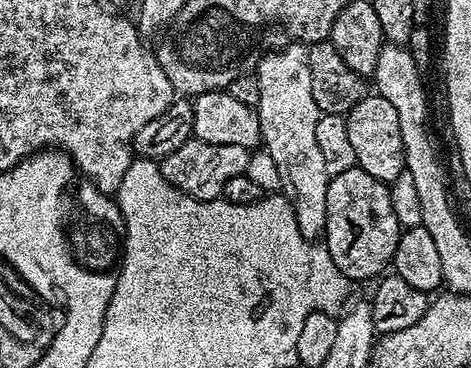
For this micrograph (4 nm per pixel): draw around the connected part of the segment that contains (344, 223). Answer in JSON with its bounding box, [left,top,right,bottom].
[322,166,401,280]

